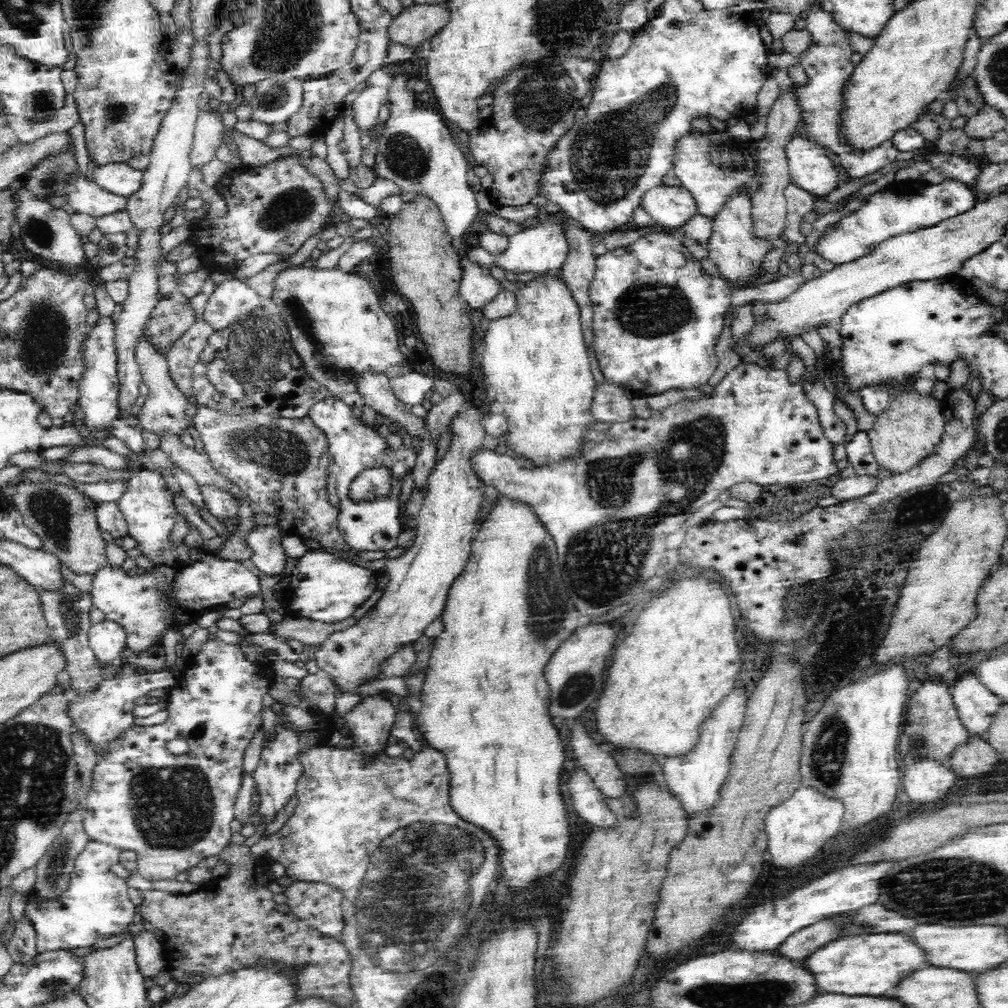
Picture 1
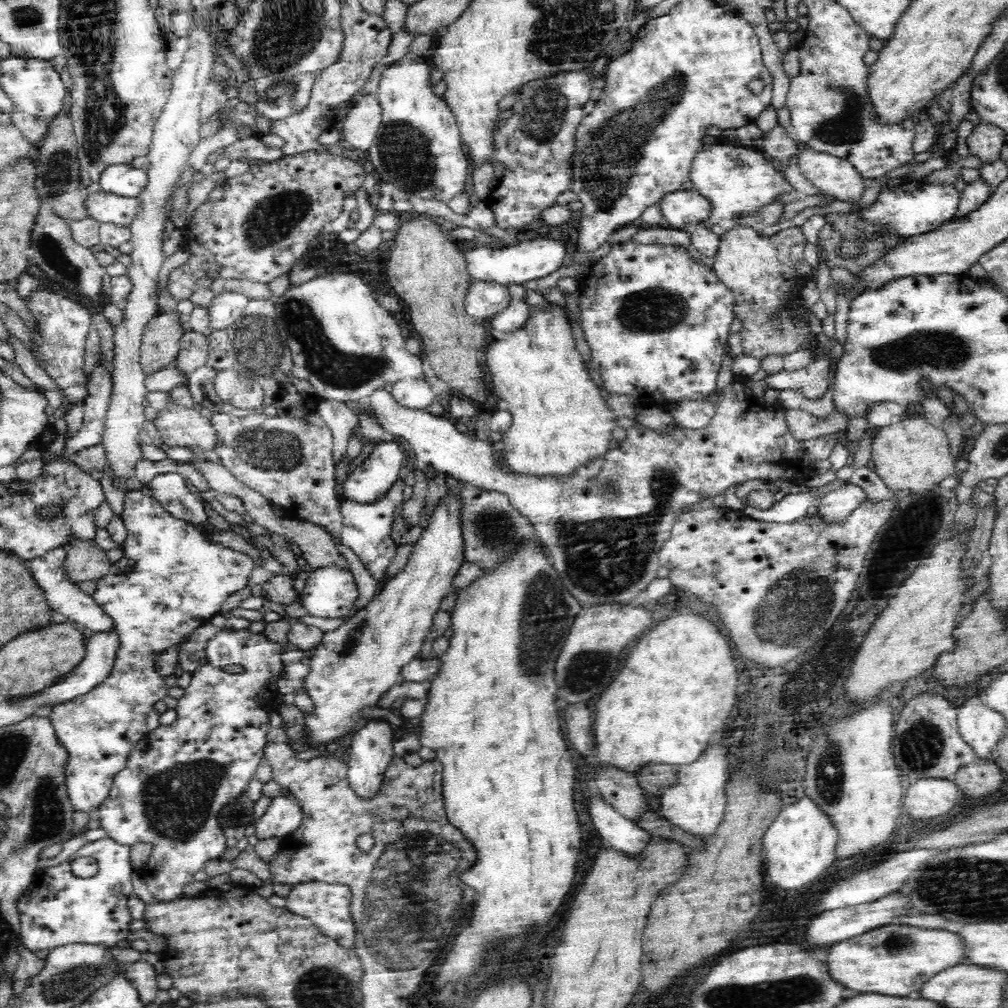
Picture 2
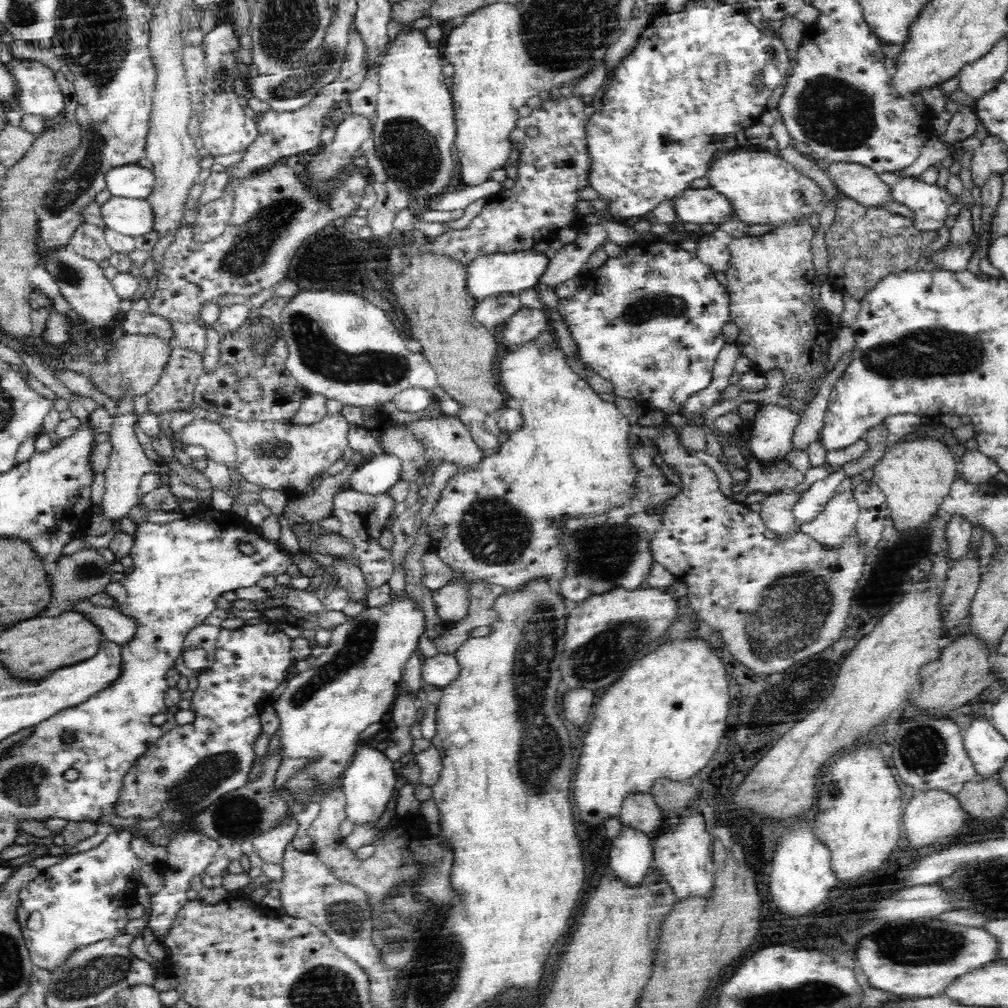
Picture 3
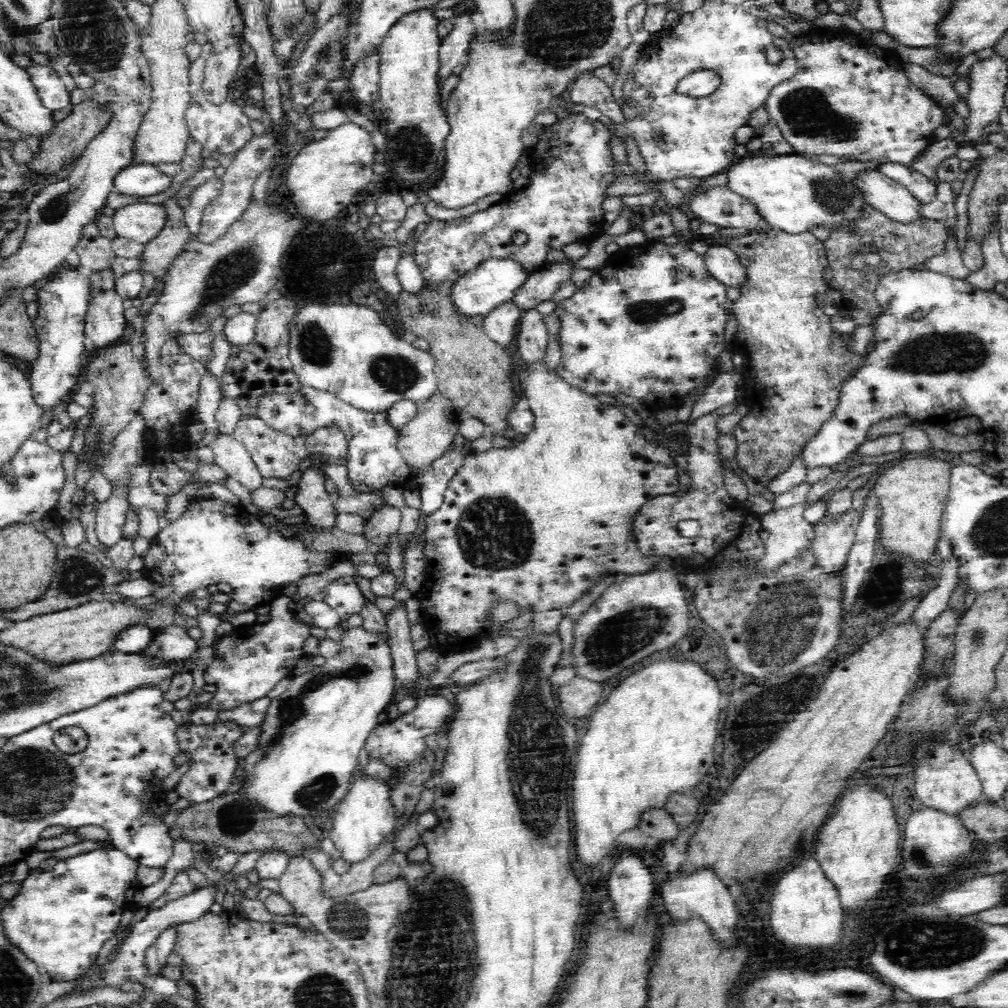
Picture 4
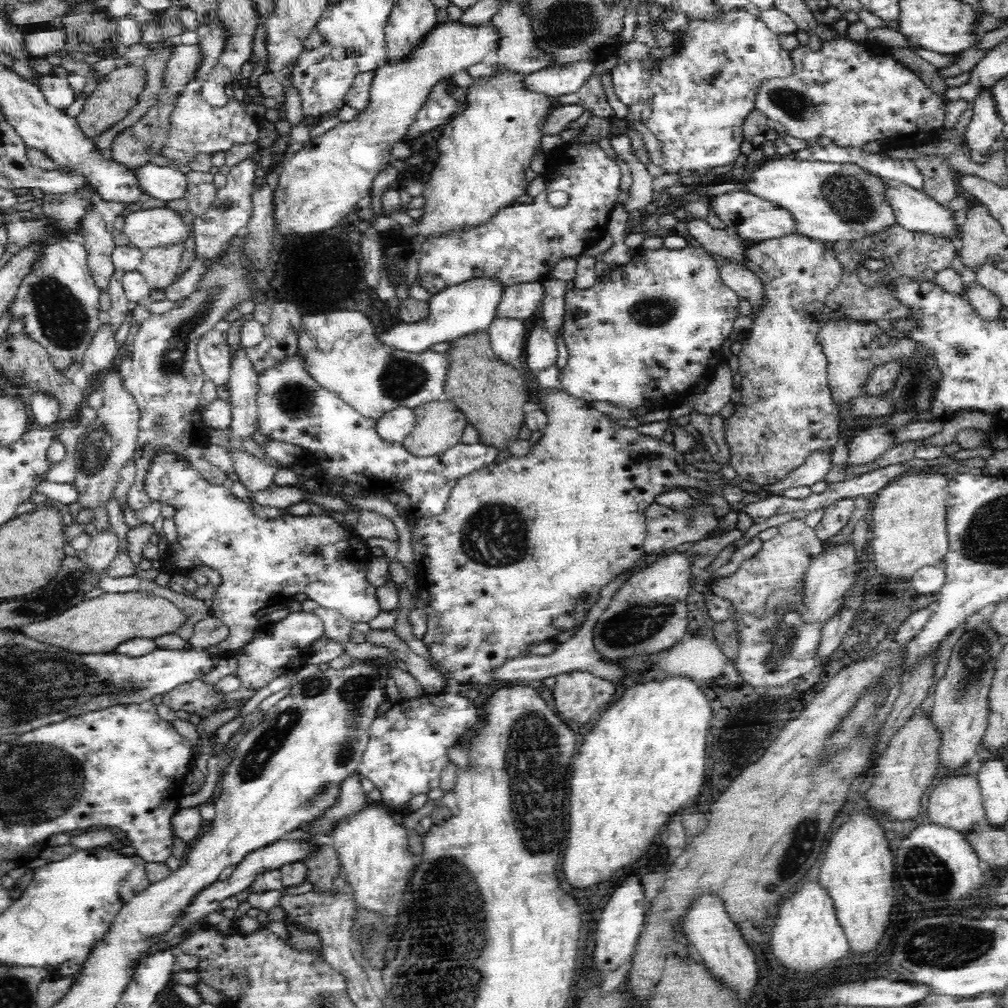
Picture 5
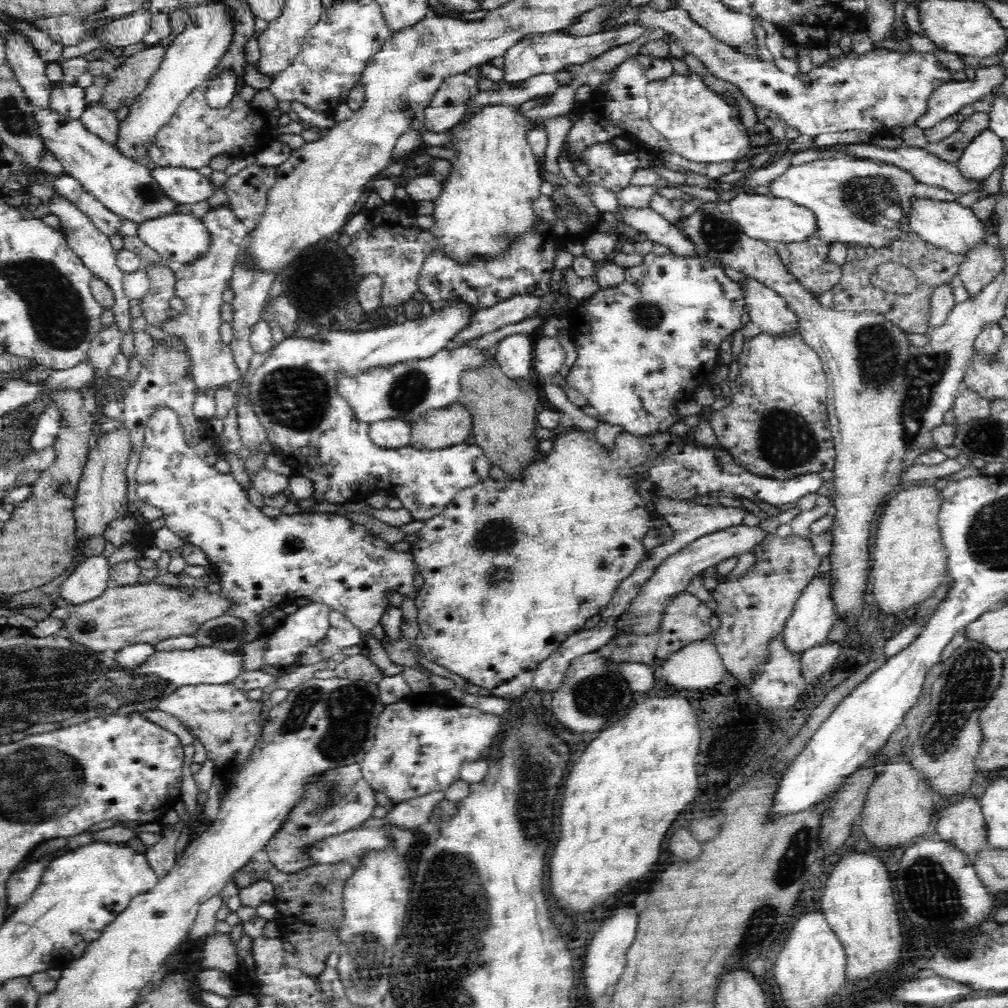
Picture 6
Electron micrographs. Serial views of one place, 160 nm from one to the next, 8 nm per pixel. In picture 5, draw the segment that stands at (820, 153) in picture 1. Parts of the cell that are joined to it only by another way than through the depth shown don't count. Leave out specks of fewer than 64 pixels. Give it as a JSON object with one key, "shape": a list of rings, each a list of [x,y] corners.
{"shape":[[[887,185],[884,198],[894,210],[896,222],[905,230],[928,233],[954,242],[961,233],[955,212],[930,199],[922,190],[906,185],[901,188]]]}

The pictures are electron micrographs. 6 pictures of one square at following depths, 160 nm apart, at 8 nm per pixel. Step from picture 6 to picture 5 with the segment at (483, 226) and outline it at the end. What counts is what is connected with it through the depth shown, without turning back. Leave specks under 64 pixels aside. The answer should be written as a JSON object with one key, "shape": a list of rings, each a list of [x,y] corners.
{"shape":[[[498,68],[498,69],[502,69],[502,72],[498,72],[498,74],[492,74],[492,76],[490,76],[490,78],[486,78],[486,80],[476,80],[476,84],[474,84],[474,86],[472,86],[472,88],[468,90],[468,96],[466,96],[466,108],[464,109],[464,112],[458,113],[458,116],[456,116],[456,118],[454,118],[452,122],[448,120],[448,124],[446,124],[446,126],[442,128],[442,134],[440,134],[440,138],[438,138],[438,141],[437,141],[437,149],[440,152],[440,162],[437,162],[435,164],[435,168],[431,172],[430,180],[428,180],[428,182],[426,182],[425,184],[425,190],[423,193],[424,200],[426,201],[426,204],[424,204],[424,207],[423,207],[424,215],[421,217],[421,222],[419,222],[417,225],[411,224],[411,225],[403,227],[402,228],[403,233],[410,233],[410,234],[413,234],[414,236],[420,235],[424,238],[429,238],[430,236],[446,235],[446,234],[452,233],[453,231],[466,231],[466,230],[475,228],[474,226],[480,226],[480,224],[488,223],[500,210],[502,210],[503,207],[516,205],[517,204],[516,199],[527,194],[527,188],[530,183],[530,180],[526,178],[525,172],[527,168],[531,167],[531,160],[532,160],[532,157],[534,156],[534,153],[538,149],[541,149],[540,139],[542,138],[543,133],[540,131],[540,129],[538,129],[538,124],[540,124],[540,120],[542,120],[542,118],[544,118],[544,116],[546,116],[546,114],[548,114],[554,108],[555,106],[553,104],[554,97],[548,96],[547,94],[540,94],[539,92],[530,92],[525,87],[525,84],[523,83],[526,74],[518,74],[517,71],[504,70],[503,68]]]}

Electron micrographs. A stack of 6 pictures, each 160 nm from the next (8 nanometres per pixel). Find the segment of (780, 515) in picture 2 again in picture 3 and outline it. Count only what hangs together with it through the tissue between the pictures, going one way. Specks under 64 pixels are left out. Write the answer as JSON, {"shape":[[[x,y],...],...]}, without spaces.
{"shape":[[[844,469],[830,473],[825,478],[811,484],[811,486],[794,502],[792,506],[792,516],[794,520],[800,522],[810,522],[815,519],[827,502],[832,500],[836,494],[836,487],[846,478]]]}

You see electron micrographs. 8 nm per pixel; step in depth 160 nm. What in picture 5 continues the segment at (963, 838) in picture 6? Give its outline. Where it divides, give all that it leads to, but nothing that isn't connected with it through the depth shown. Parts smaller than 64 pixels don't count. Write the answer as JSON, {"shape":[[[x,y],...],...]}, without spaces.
{"shape":[[[966,774],[944,776],[928,798],[927,818],[930,822],[937,822],[938,826],[953,827],[962,834],[968,834],[976,822],[985,820],[978,782]]]}

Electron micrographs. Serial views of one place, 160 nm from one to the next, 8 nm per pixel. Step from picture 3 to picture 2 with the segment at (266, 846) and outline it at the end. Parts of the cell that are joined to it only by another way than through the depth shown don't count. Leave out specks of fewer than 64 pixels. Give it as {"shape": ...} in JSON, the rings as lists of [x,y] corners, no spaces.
{"shape":[[[282,794],[272,797],[266,812],[255,821],[255,835],[264,838],[284,839],[302,824],[302,809],[296,796]]]}

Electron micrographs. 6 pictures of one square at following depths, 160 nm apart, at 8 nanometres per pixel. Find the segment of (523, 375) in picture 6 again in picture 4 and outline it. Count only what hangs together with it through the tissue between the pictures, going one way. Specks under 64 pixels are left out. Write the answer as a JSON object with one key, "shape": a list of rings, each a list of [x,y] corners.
{"shape":[[[510,300],[501,306],[495,307],[484,317],[483,327],[488,338],[507,349],[516,338],[522,316],[522,311]]]}

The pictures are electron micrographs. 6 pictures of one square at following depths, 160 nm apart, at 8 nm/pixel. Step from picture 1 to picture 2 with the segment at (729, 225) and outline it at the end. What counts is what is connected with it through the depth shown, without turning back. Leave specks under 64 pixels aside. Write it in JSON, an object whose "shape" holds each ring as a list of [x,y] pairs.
{"shape":[[[734,225],[732,230],[721,235],[718,253],[714,256],[713,271],[720,282],[730,287],[733,292],[734,317],[742,321],[742,327],[738,332],[738,338],[741,339],[743,348],[742,354],[762,360],[770,354],[780,354],[783,357],[792,354],[808,338],[808,334],[810,334],[809,310],[803,306],[800,293],[811,276],[804,277],[798,275],[797,272],[802,266],[799,262],[804,259],[804,248],[808,243],[800,227],[786,228],[780,234],[768,238],[764,238],[758,233],[750,226]]]}

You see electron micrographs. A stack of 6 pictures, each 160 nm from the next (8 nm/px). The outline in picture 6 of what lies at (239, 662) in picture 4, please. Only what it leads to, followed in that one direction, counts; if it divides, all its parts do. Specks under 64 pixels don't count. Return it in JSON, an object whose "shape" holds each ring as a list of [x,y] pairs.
{"shape":[[[314,601],[288,609],[286,618],[270,633],[270,648],[266,650],[263,664],[276,668],[282,668],[282,666],[291,668],[299,664],[299,659],[304,651],[310,646],[315,646],[326,636],[328,628],[330,628],[328,616],[332,611],[330,606]]]}

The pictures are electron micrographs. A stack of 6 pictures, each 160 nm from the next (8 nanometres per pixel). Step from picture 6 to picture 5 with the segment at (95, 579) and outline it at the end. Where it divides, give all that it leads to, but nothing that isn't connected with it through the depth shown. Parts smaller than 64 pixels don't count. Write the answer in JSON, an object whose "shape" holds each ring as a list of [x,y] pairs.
{"shape":[[[110,528],[107,531],[97,531],[96,535],[92,536],[90,544],[81,553],[81,559],[91,568],[93,574],[107,570],[120,550],[118,541],[118,536]]]}

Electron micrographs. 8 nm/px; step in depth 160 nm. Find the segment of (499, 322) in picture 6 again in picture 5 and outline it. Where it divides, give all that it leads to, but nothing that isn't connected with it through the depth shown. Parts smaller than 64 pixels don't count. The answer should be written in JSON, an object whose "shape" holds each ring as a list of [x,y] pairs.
{"shape":[[[542,281],[507,286],[498,304],[496,319],[508,318],[525,321],[538,310],[540,304],[543,304],[543,298]]]}

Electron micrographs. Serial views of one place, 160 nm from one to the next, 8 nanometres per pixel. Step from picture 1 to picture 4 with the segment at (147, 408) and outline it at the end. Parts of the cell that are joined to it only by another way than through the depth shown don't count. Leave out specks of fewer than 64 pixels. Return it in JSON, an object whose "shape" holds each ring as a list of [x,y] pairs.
{"shape":[[[218,433],[210,445],[215,455],[215,462],[226,473],[246,486],[250,492],[262,486],[262,474],[255,468],[247,448],[228,434]]]}

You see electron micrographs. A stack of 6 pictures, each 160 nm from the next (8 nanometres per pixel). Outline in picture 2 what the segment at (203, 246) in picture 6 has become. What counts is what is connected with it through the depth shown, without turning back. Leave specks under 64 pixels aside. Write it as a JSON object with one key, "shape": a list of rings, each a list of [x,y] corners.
{"shape":[[[103,191],[88,194],[86,207],[89,217],[100,222],[100,225],[109,223],[129,228],[141,212],[139,198],[122,197]]]}

